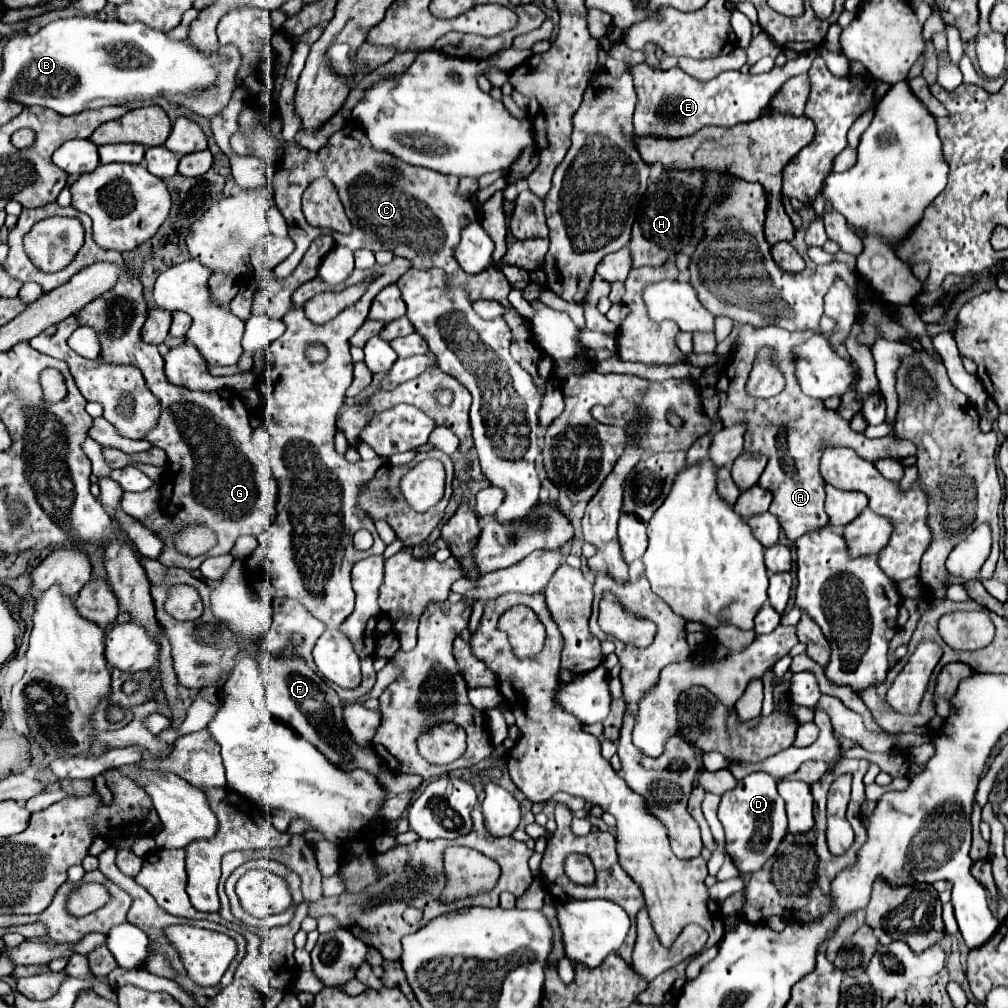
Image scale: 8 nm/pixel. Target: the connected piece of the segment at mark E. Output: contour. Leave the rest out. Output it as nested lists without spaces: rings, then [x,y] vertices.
[[[815,51],[803,53],[793,61],[787,61],[785,67],[773,67],[769,73],[753,75],[741,71],[723,71],[711,81],[699,81],[679,67],[669,71],[657,71],[649,65],[633,65],[631,77],[637,91],[637,107],[633,115],[633,127],[637,135],[651,133],[659,137],[687,137],[697,133],[705,125],[715,127],[733,127],[737,123],[755,121],[763,115],[767,105],[775,99],[781,91],[783,83],[795,75],[807,73],[813,59],[817,57]]]

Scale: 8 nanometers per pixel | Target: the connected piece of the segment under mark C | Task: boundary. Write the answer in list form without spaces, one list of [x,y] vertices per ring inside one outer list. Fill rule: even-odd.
[[[349,119],[349,123],[341,131],[333,133],[327,145],[321,147],[319,151],[309,151],[297,143],[285,141],[281,167],[273,175],[271,185],[275,189],[277,209],[287,221],[289,237],[295,241],[295,251],[281,265],[277,265],[275,275],[279,277],[289,275],[301,261],[307,247],[313,243],[315,229],[307,225],[301,213],[301,195],[309,187],[311,181],[315,181],[317,177],[327,177],[337,187],[345,213],[351,217],[351,223],[353,223],[353,233],[349,235],[335,233],[337,245],[343,245],[353,251],[361,247],[367,247],[371,251],[387,249],[393,255],[407,257],[415,269],[443,269],[447,287],[459,285],[461,289],[469,293],[471,301],[479,301],[479,299],[499,301],[507,309],[503,319],[513,329],[511,347],[515,349],[511,351],[511,355],[533,377],[535,387],[539,389],[539,395],[543,397],[545,385],[551,381],[549,377],[553,373],[555,361],[551,361],[547,353],[541,353],[539,345],[535,345],[531,323],[523,319],[507,301],[507,295],[511,291],[509,281],[505,279],[501,271],[495,271],[495,269],[465,277],[465,271],[457,265],[453,257],[453,249],[459,243],[461,229],[467,223],[477,221],[477,211],[473,209],[469,199],[455,195],[459,179],[453,175],[443,175],[443,173],[423,169],[423,167],[413,167],[407,163],[405,163],[405,177],[393,177],[393,175],[385,175],[385,171],[381,169],[385,161],[391,161],[393,167],[401,165],[401,161],[397,161],[389,153],[375,151],[373,145],[367,141],[367,135],[363,133],[363,129],[355,125],[355,119]],[[345,157],[351,157],[351,161]]]

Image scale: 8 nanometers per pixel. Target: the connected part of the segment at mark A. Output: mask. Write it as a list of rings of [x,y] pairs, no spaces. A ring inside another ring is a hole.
[[[743,325],[739,333],[739,345],[731,353],[731,363],[723,371],[727,375],[725,385],[719,387],[719,417],[725,427],[731,427],[735,423],[745,423],[747,433],[745,433],[745,447],[743,453],[749,455],[765,455],[769,457],[769,463],[759,479],[759,485],[767,491],[771,491],[773,501],[769,511],[779,519],[781,527],[785,529],[785,535],[789,541],[795,541],[797,537],[805,535],[811,529],[827,525],[827,513],[823,509],[825,503],[825,481],[819,475],[819,457],[823,455],[823,449],[831,447],[851,447],[859,449],[859,455],[867,461],[879,461],[879,459],[905,459],[915,455],[915,445],[907,439],[895,439],[893,435],[885,435],[879,439],[867,439],[863,433],[855,433],[849,427],[849,421],[839,417],[835,411],[829,411],[823,407],[821,401],[811,399],[801,393],[795,375],[791,369],[791,349],[793,345],[805,341],[811,333],[791,333],[791,331],[781,331],[775,325],[767,327],[751,327]],[[765,347],[771,347],[775,351],[775,365],[781,369],[785,377],[785,389],[783,393],[761,399],[761,397],[751,397],[745,391],[745,383],[749,377],[749,371],[753,367],[753,361],[757,353]]]

